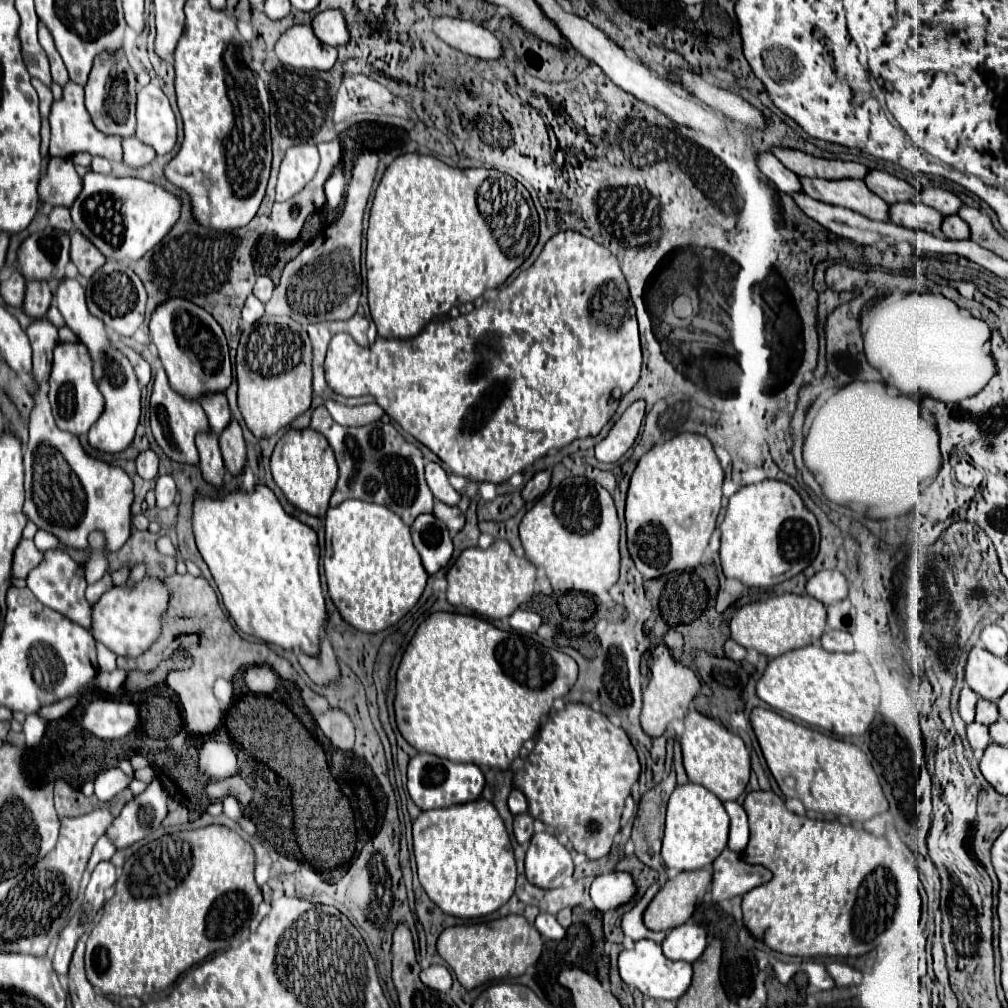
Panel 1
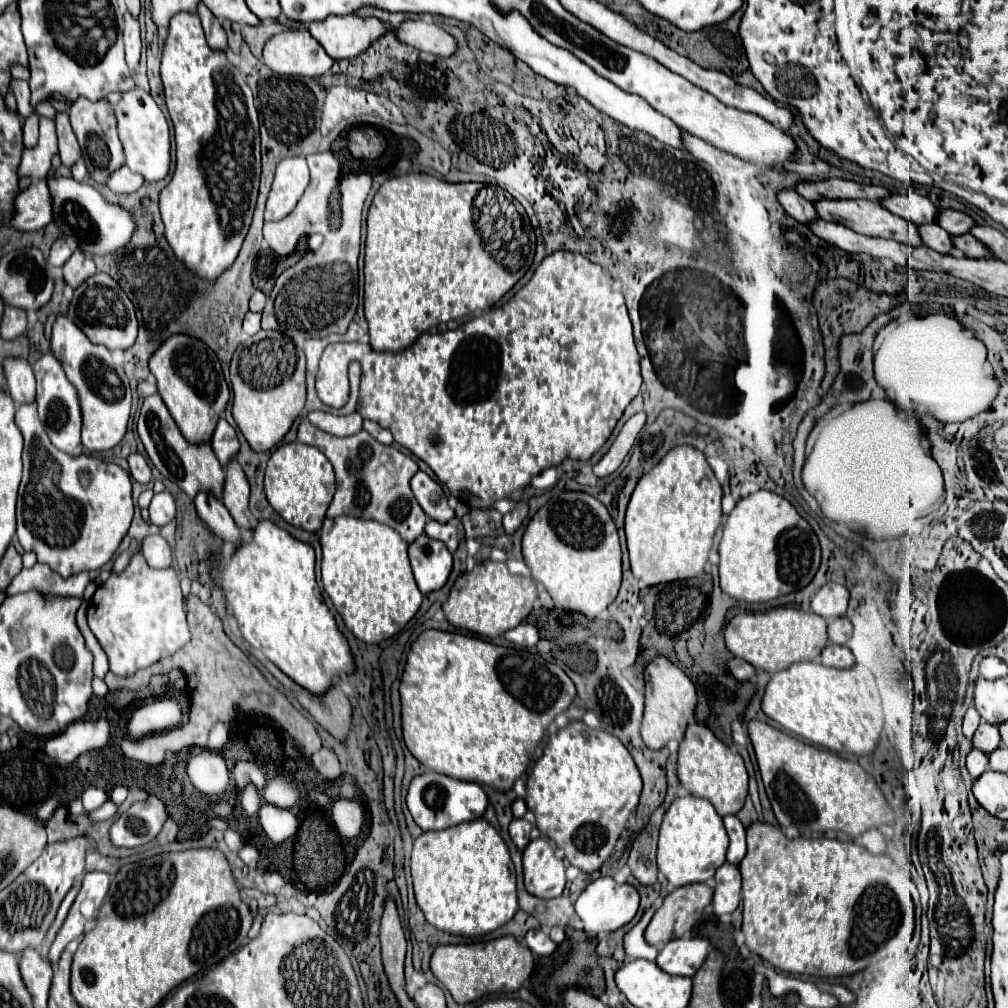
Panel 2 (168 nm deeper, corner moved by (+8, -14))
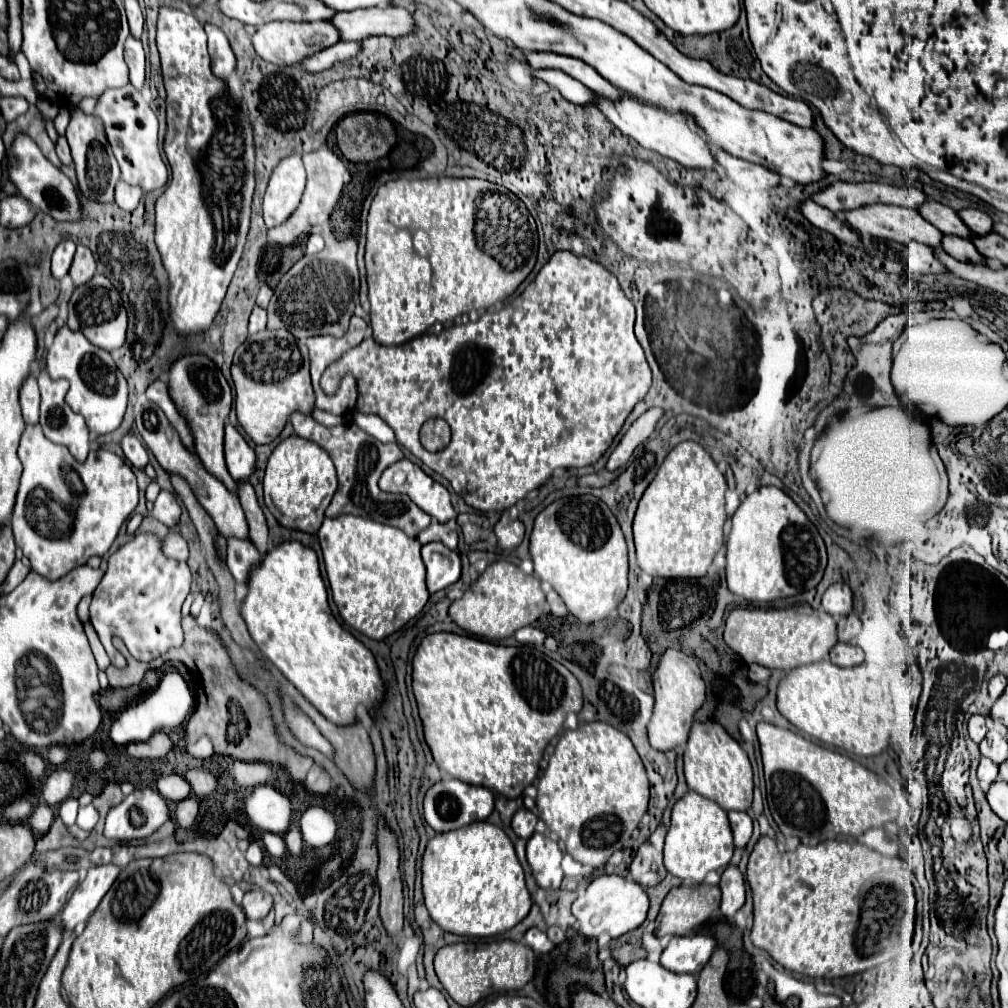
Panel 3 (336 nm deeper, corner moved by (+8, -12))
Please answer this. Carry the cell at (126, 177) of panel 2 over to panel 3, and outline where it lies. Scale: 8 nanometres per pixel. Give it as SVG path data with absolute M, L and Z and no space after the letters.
M120 181L116 185L116 205L124 211L134 211L138 207L142 199L142 189L140 187L132 187L132 185L126 185L124 181Z

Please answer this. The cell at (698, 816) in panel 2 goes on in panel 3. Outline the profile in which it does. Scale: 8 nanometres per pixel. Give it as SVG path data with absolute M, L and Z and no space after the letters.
M688 791L680 801L676 801L664 845L664 865L668 873L680 877L682 881L702 883L708 871L724 869L730 863L734 849L728 813L716 801L694 791Z

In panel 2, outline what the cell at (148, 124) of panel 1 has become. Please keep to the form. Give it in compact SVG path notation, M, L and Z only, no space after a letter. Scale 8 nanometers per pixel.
M132 89L124 93L124 97L114 109L116 109L116 119L118 119L120 141L124 145L126 165L134 173L144 175L146 181L164 179L170 167L170 135L168 135L168 123L160 107L156 105L156 101L150 97L150 93L142 89Z

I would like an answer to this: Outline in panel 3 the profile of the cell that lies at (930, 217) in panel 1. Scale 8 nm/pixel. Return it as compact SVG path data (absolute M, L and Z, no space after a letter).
M944 235L942 249L948 255L952 255L954 259L958 259L958 261L986 263L986 259L982 257L982 253L978 253L978 249L974 247L974 243L970 239L962 239L962 237L954 237L954 235Z

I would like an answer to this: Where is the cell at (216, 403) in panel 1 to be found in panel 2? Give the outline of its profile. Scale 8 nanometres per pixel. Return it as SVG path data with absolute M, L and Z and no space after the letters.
M222 417L214 429L214 435L210 439L210 445L218 457L218 461L222 465L226 465L236 453L238 453L238 437L236 437L236 431L228 425L228 421Z

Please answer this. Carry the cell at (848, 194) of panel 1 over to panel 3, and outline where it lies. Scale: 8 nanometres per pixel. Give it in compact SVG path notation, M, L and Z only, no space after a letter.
M882 203L866 205L866 207L860 207L860 209L846 211L844 221L864 237L874 235L874 237L882 237L882 239L888 239L888 241L894 241L894 243L906 243L906 241L912 239L912 241L918 241L918 243L926 243L930 247L940 247L942 237L944 237L916 209L908 209L908 207L894 207L894 205L882 205Z

